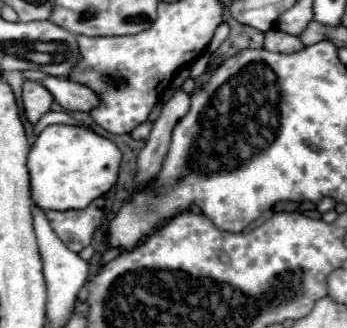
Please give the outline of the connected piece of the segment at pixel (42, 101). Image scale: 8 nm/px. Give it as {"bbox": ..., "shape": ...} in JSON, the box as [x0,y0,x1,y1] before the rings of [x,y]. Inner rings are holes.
{"bbox":[22,80,54,124],"shape":[[[26,80],[22,86],[22,102],[24,102],[24,114],[30,124],[36,124],[42,114],[46,114],[54,102],[52,94],[40,84]]]}

